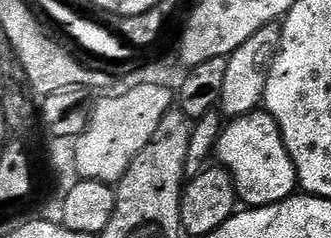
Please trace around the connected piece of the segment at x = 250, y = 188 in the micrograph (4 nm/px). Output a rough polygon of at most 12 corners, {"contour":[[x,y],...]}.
{"contour":[[265,111],[233,118],[213,156],[243,206],[295,196],[296,167]]}

